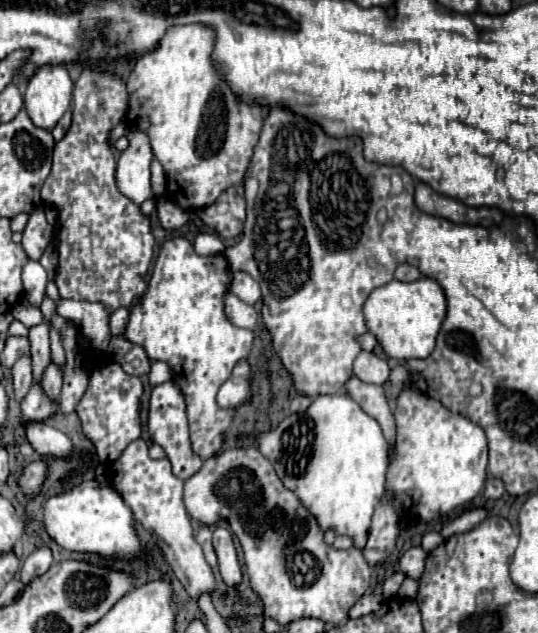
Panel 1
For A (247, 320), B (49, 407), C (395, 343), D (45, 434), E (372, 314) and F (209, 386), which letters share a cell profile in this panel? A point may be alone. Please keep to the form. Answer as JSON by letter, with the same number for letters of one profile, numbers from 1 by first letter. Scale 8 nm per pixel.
{"A":1,"B":2,"C":3,"D":4,"E":3,"F":5}

